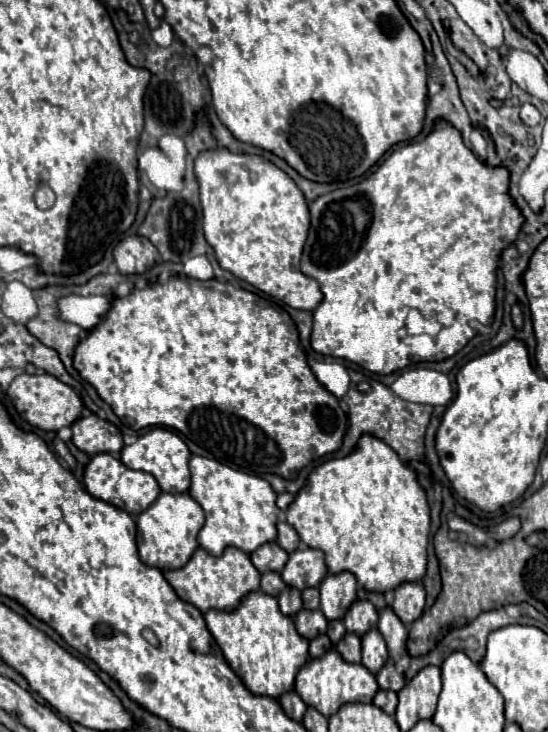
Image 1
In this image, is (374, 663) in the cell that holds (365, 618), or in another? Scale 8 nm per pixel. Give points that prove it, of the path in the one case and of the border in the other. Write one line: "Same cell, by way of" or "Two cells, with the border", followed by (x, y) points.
Two cells, with the border (361, 637), (364, 634), (367, 634), (367, 631), (377, 629)

